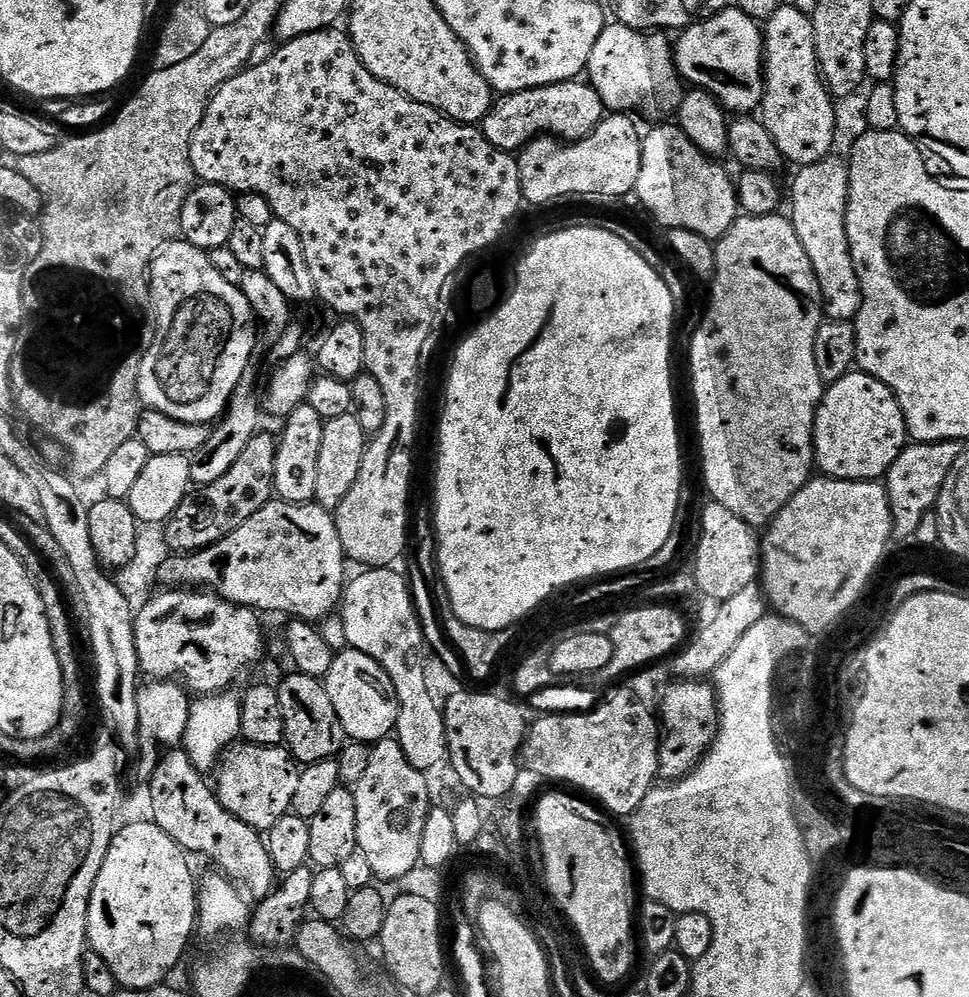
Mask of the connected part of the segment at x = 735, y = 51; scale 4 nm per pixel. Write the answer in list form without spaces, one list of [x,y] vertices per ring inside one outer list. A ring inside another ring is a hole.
[[[729,6],[725,12],[704,19],[689,24],[679,33],[680,41],[675,41],[676,63],[683,79],[697,89],[709,92],[729,113],[755,113],[755,108],[766,100],[766,36],[761,25],[738,6]]]

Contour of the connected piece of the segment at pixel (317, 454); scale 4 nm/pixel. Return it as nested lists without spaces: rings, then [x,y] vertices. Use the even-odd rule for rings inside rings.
[[[308,402],[287,417],[288,425],[278,436],[276,451],[276,491],[285,504],[311,504],[321,489],[321,465],[327,436],[325,421]]]

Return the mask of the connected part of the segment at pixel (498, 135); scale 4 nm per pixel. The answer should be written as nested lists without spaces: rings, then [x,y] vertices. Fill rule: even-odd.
[[[577,78],[554,86],[542,86],[505,95],[504,100],[482,121],[486,139],[504,152],[519,153],[537,138],[559,138],[564,142],[587,140],[606,119],[606,109],[598,90]]]

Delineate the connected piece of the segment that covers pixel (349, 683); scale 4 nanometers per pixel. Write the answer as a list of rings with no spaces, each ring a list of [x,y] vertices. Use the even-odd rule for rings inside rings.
[[[353,650],[341,651],[335,667],[326,677],[326,687],[349,741],[361,740],[367,746],[387,740],[399,722],[400,702],[390,674],[374,658]]]

